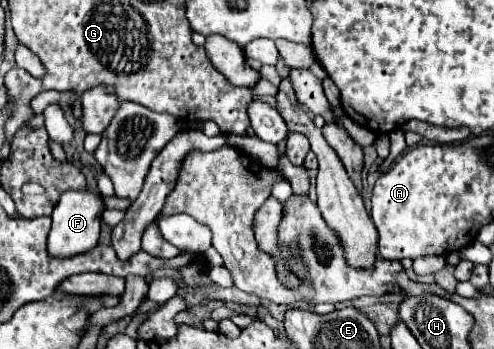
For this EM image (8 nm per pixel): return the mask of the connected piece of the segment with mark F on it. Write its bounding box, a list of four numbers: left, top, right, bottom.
[47,191,103,259]

